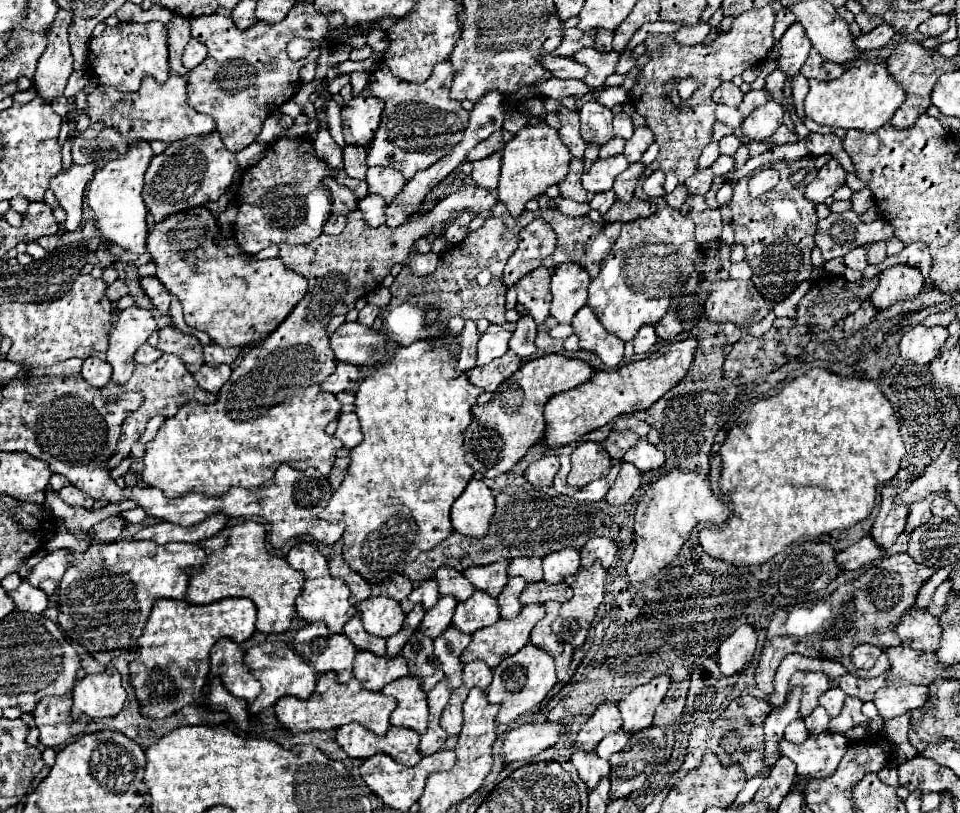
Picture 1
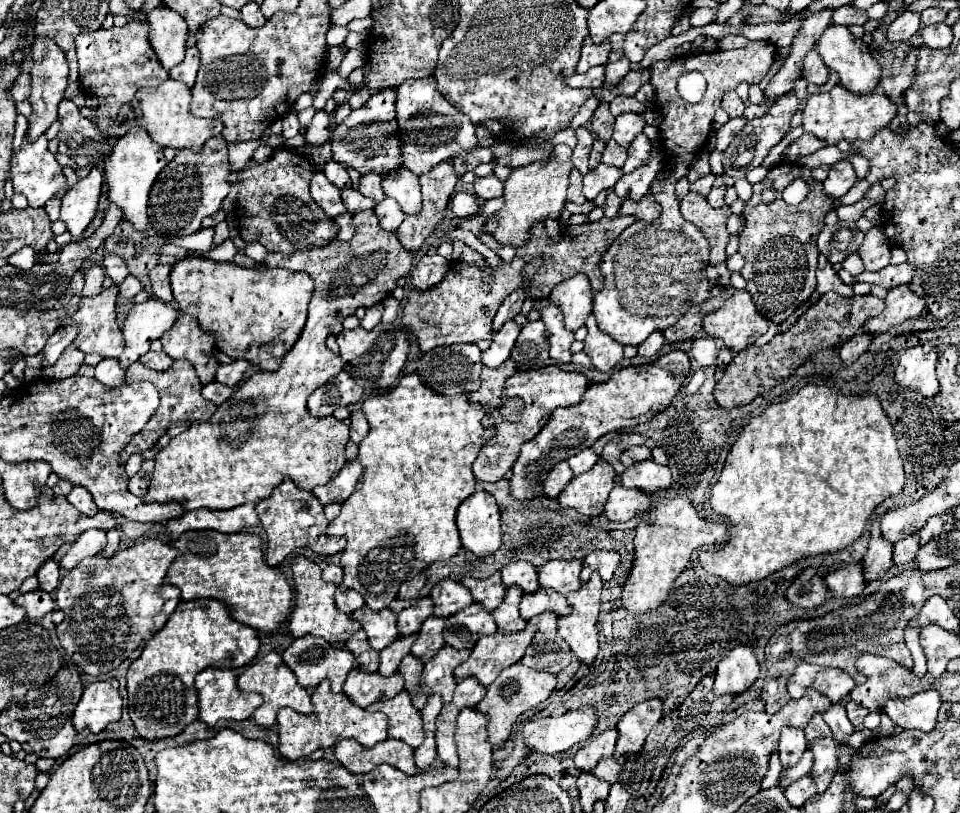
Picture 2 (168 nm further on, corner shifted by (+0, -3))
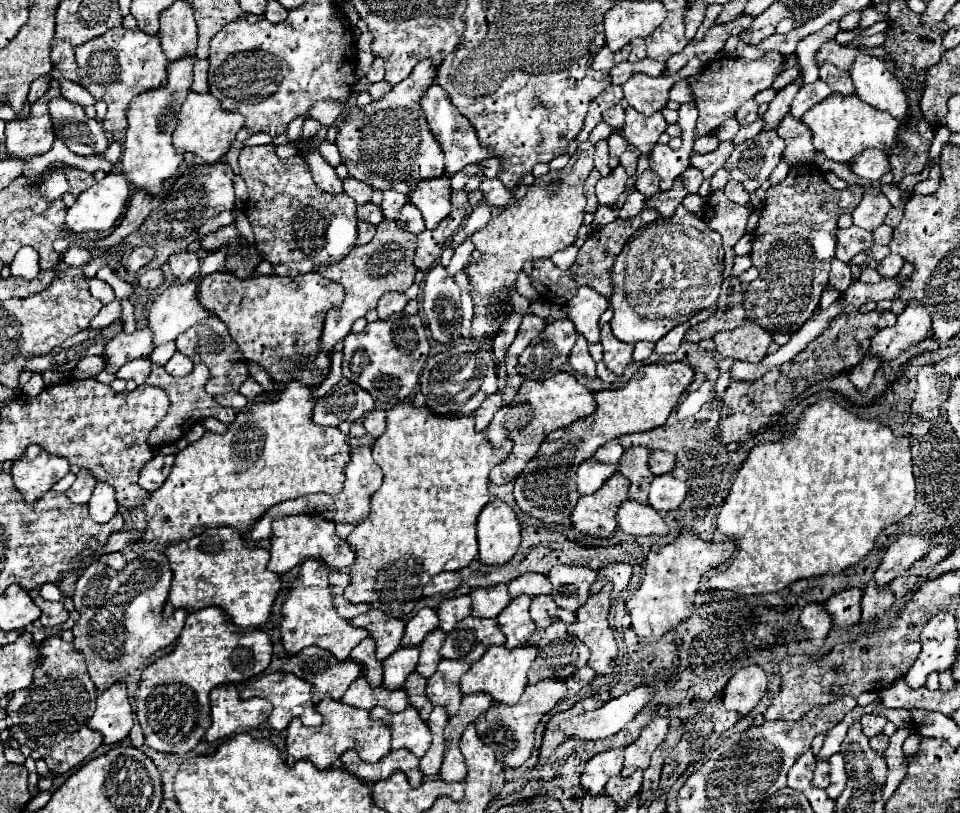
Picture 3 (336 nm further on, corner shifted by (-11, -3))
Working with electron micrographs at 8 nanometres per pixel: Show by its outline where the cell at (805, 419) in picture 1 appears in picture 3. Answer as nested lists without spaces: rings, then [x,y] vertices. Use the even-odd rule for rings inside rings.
[[[822,399],[810,407],[806,407],[796,423],[796,429],[792,431],[792,437],[784,437],[780,441],[764,441],[750,449],[748,459],[742,463],[742,469],[738,471],[732,489],[726,497],[726,503],[718,517],[718,531],[722,527],[730,527],[730,539],[736,543],[736,551],[724,571],[716,571],[710,577],[710,585],[714,589],[728,589],[742,595],[758,595],[758,593],[770,593],[786,587],[788,583],[800,579],[800,577],[818,577],[824,573],[840,573],[842,569],[856,565],[860,559],[864,559],[872,545],[876,535],[886,529],[892,523],[902,521],[916,503],[916,479],[912,473],[912,453],[910,453],[910,441],[906,437],[896,437],[890,427],[882,425],[878,419],[860,419],[858,415],[846,411],[832,399]]]

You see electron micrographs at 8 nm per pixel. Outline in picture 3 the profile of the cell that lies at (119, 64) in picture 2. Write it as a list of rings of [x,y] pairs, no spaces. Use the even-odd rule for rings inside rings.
[[[112,27],[102,37],[76,47],[76,61],[80,61],[80,85],[86,87],[94,99],[104,99],[108,103],[108,113],[102,121],[108,133],[126,129],[126,109],[136,95],[168,85],[168,59],[160,49],[160,39],[142,29]]]

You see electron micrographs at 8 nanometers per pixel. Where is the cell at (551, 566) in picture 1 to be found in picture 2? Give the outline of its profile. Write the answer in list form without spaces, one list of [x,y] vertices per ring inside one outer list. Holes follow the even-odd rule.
[[[549,561],[537,569],[541,587],[549,587],[561,595],[573,593],[581,587],[581,561]]]

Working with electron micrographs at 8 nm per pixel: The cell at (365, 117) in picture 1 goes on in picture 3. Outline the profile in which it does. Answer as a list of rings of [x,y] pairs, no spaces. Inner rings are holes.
[[[420,61],[410,77],[400,81],[398,85],[392,87],[390,93],[386,93],[382,99],[368,103],[366,107],[352,107],[348,109],[348,117],[338,129],[336,145],[342,155],[342,163],[348,167],[350,177],[356,177],[362,183],[368,183],[374,189],[396,189],[404,195],[416,187],[420,179],[430,179],[430,177],[440,177],[444,175],[444,153],[440,151],[440,145],[436,139],[432,139],[432,133],[428,131],[428,123],[424,119],[424,113],[420,111],[420,95],[424,93],[424,87],[432,85],[436,75],[436,69],[432,67],[430,61]]]

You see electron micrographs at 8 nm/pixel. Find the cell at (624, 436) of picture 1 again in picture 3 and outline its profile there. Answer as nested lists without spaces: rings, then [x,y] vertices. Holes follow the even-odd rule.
[[[652,451],[650,459],[648,459],[650,471],[654,475],[670,473],[674,469],[674,463],[676,463],[676,455],[672,455],[672,461],[670,461],[670,453],[666,453],[666,451]]]

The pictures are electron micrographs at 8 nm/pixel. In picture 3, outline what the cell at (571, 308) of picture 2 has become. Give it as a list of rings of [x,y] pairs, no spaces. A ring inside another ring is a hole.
[[[580,287],[568,307],[568,319],[574,323],[576,331],[594,343],[600,339],[598,319],[608,309],[608,299],[602,297],[592,287]]]

